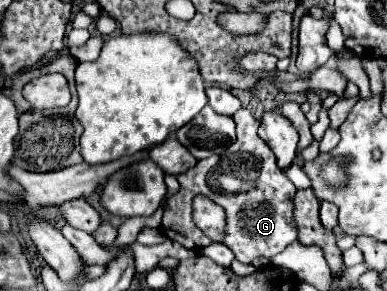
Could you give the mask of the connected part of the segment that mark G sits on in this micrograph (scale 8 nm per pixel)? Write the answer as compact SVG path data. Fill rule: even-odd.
M240 108L234 114L236 122L236 142L230 146L230 154L210 156L200 160L196 168L177 176L180 184L179 191L166 202L164 218L162 218L162 232L182 244L188 250L202 250L212 240L198 232L198 226L192 220L192 201L198 194L212 198L218 206L226 210L226 238L224 244L234 252L236 260L250 264L258 256L272 258L280 254L290 242L296 240L296 228L292 220L292 198L294 198L294 184L288 180L284 172L276 166L276 156L268 148L268 144L258 136L258 120L252 116L250 110Z

